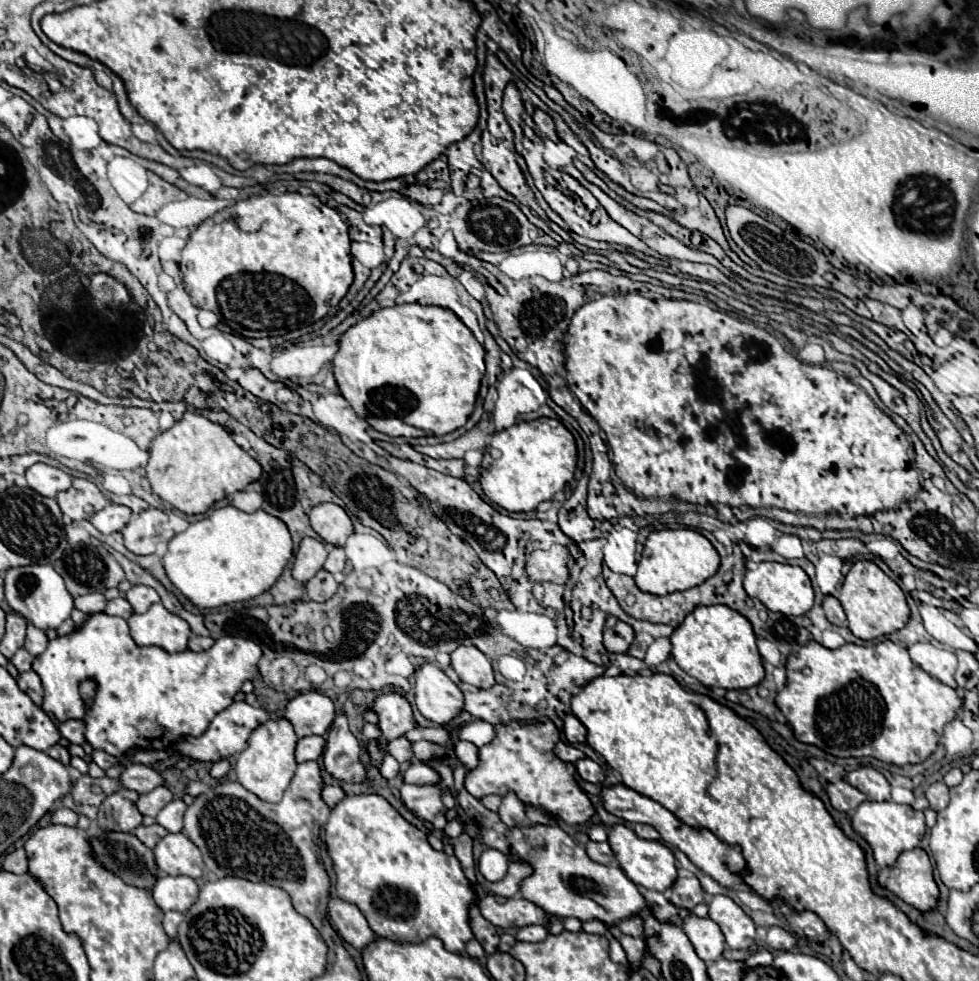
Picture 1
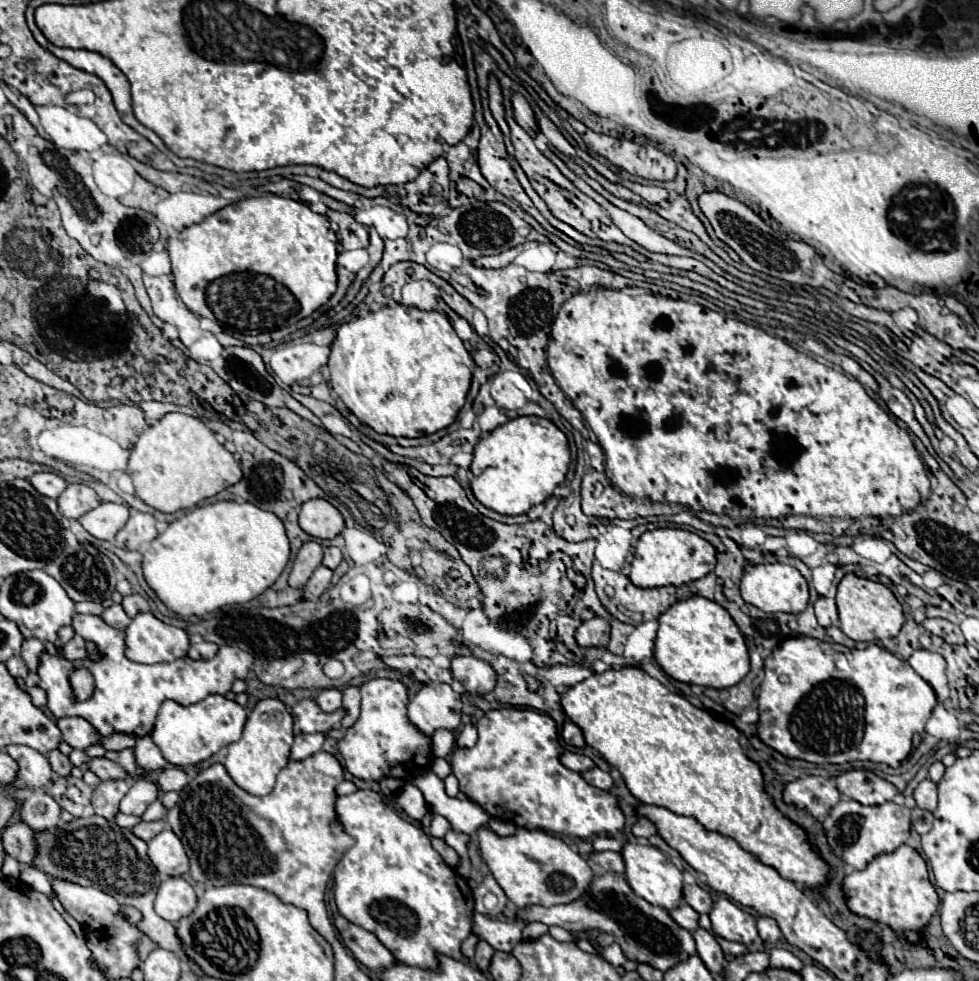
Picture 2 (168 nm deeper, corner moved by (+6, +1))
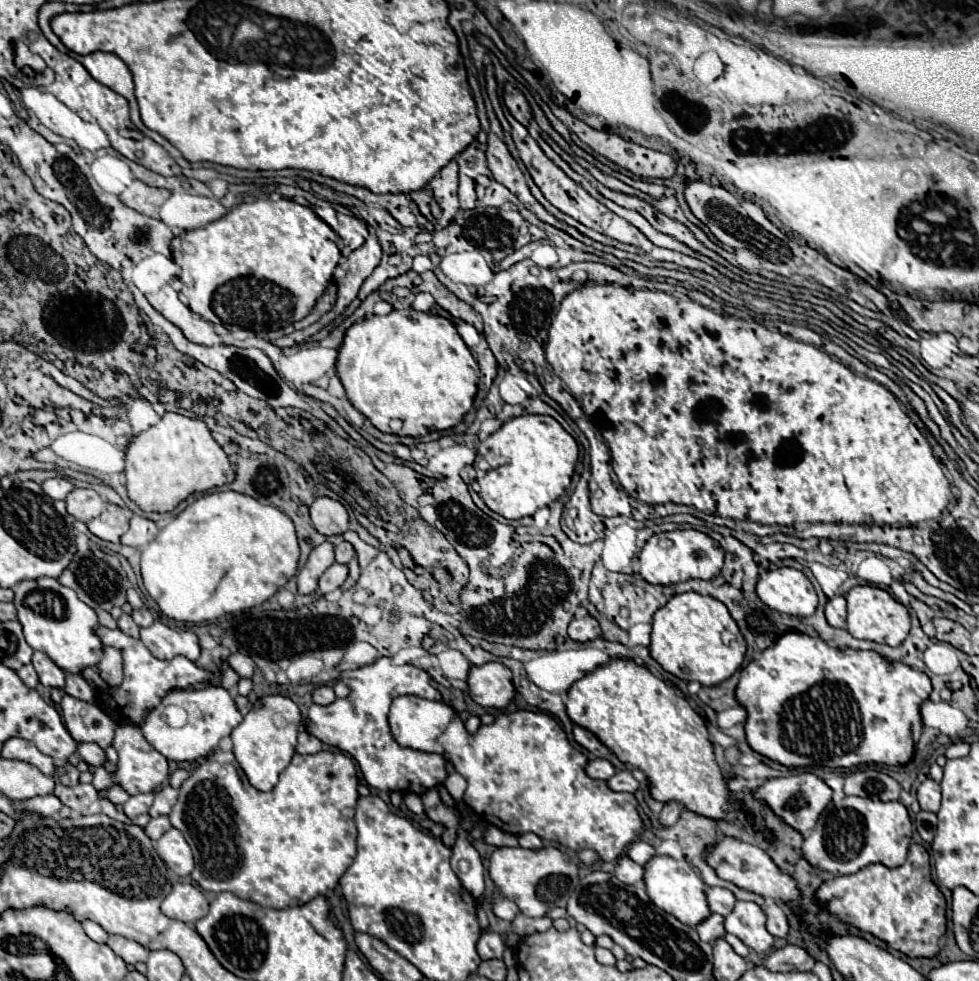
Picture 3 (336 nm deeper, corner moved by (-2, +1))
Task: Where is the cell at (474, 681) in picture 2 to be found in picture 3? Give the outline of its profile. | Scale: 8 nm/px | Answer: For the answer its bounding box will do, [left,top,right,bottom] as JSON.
[469,662,515,708]

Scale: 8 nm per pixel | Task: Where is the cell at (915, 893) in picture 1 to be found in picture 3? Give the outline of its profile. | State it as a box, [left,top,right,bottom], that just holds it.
[817,844,945,958]

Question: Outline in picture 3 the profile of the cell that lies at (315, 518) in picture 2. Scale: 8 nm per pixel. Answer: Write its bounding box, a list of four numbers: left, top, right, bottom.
[309,498,349,536]

